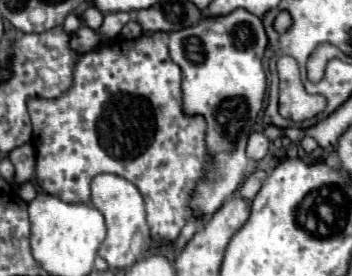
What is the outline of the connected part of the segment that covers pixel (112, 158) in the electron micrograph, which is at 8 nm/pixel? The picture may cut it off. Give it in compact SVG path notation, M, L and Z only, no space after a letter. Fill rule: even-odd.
M142 33L136 39L124 39L124 37L114 37L106 43L100 43L96 49L88 51L88 53L80 53L76 59L76 67L74 67L74 77L72 77L72 85L70 89L66 89L66 93L62 93L58 99L42 99L42 97L30 97L28 99L28 113L32 117L32 145L36 147L38 153L38 161L36 161L36 181L38 185L50 193L60 197L62 201L68 203L88 203L90 201L90 183L96 175L100 173L118 173L124 179L132 181L146 203L146 215L148 215L148 225L150 225L150 233L154 241L174 241L182 227L186 225L186 221L190 219L190 209L188 209L188 201L190 201L190 193L196 187L196 183L202 179L204 175L204 163L208 161L206 155L206 147L204 147L204 135L206 135L206 121L202 117L186 117L182 113L182 89L180 89L180 77L182 71L180 67L170 59L168 55L168 33Z

